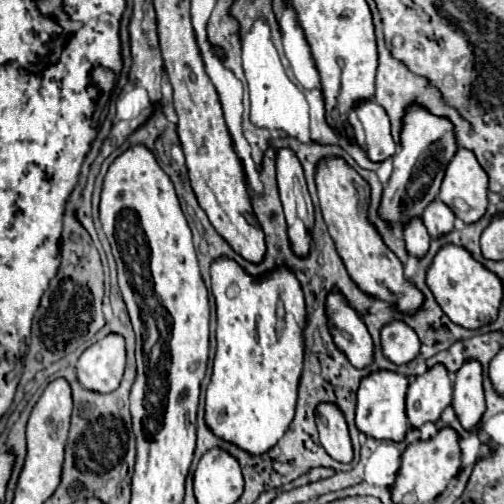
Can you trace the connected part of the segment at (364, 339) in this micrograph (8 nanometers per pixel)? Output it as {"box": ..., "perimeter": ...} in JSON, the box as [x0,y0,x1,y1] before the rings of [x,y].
{"box":[326,294,374,370],"perimeter":[[[330,294],[326,300],[326,314],[330,318],[334,342],[348,356],[352,366],[358,370],[370,366],[374,360],[372,338],[362,318],[346,304],[342,294]]]}

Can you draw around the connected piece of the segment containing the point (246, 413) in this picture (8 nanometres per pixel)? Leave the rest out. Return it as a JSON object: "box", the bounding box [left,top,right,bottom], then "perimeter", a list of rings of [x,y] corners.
{"box":[204,258,304,454],"perimeter":[[[220,258],[212,262],[210,272],[218,328],[204,422],[214,436],[236,444],[248,454],[264,454],[282,438],[294,418],[304,356],[304,294],[286,268],[254,280],[234,260]]]}

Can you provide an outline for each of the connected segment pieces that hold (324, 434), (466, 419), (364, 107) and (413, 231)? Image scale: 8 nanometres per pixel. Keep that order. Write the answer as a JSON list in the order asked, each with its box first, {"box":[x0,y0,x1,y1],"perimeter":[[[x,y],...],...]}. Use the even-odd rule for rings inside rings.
[{"box":[316,404,352,462],"perimeter":[[[320,404],[316,410],[316,424],[324,450],[338,462],[352,462],[352,444],[346,420],[334,404]]]},{"box":[452,362,486,432],"perimeter":[[[466,362],[456,372],[452,408],[454,408],[460,424],[468,432],[476,432],[476,428],[486,412],[484,392],[482,392],[482,366],[478,362]]]},{"box":[356,100,396,162],"perimeter":[[[374,100],[360,102],[356,106],[356,114],[366,132],[366,148],[368,158],[372,162],[384,162],[396,154],[396,142],[390,136],[390,120],[382,106]]]},{"box":[404,218,430,260],"perimeter":[[[414,218],[406,230],[404,230],[404,242],[406,242],[406,252],[408,256],[414,256],[416,260],[424,258],[428,248],[430,248],[430,236],[422,224],[420,218]]]}]

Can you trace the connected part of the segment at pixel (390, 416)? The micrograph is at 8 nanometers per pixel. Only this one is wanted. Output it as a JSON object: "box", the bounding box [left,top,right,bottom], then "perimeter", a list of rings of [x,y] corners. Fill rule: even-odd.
{"box":[356,370,408,442],"perimeter":[[[380,370],[370,374],[362,380],[358,390],[358,406],[356,406],[356,428],[372,438],[378,440],[392,440],[402,442],[408,430],[408,418],[404,412],[404,400],[406,400],[406,388],[408,378],[400,376],[396,372]]]}

